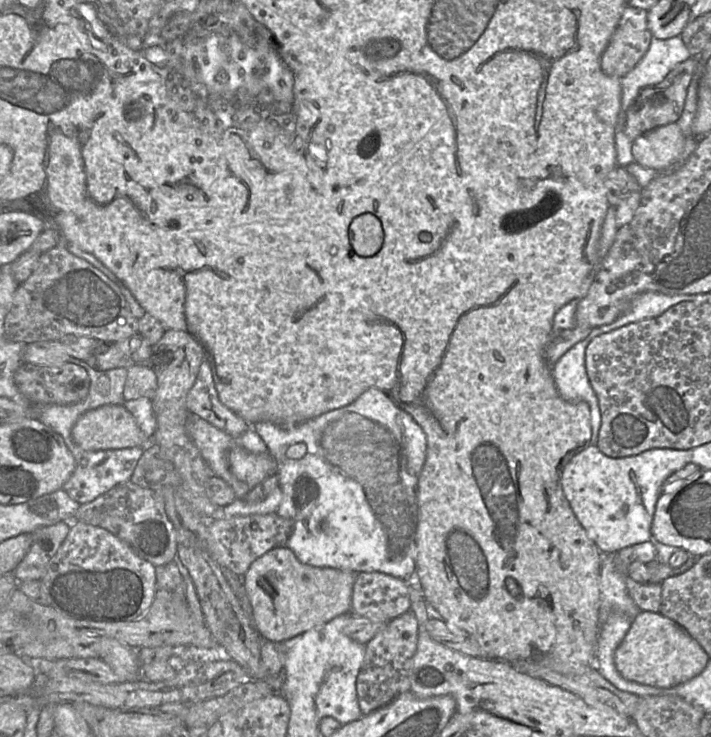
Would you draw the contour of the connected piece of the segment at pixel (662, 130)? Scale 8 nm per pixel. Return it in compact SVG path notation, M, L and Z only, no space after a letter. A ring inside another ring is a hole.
M677 122L649 130L632 142L634 161L642 167L661 170L674 163L682 154L684 136Z

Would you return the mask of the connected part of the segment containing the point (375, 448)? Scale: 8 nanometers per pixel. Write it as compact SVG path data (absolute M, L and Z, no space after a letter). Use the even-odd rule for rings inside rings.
M369 388L351 404L329 411L314 419L294 426L279 426L271 422L258 422L250 425L262 438L268 447L268 452L276 458L279 486L282 490L282 500L276 513L293 521L293 530L285 544L305 564L315 567L330 567L350 572L382 572L409 582L410 578L417 583L417 485L423 469L427 453L427 437L419 424L404 410L398 407L389 396L376 388ZM296 444L305 444L305 453L301 458L287 456L289 447Z

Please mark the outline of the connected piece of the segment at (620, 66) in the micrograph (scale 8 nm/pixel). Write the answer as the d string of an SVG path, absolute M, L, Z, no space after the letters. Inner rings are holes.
M625 7L615 31L601 56L601 69L605 74L624 77L644 56L653 37L647 25L647 14L648 11L641 8Z

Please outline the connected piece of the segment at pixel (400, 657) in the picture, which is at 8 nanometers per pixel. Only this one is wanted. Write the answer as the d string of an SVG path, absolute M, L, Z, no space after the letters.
M408 611L385 623L384 627L365 644L365 657L356 679L356 691L363 716L388 705L403 692L409 691L410 660L417 650L419 623Z

